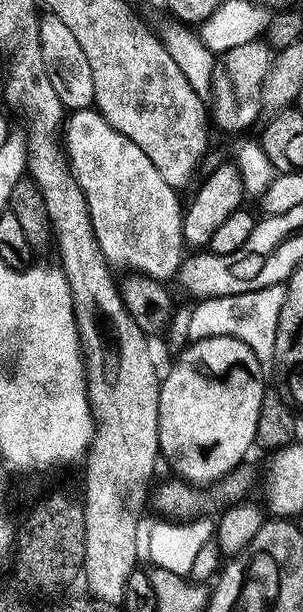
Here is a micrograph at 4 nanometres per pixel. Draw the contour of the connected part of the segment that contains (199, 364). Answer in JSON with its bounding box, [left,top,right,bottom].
[158,337,266,487]

